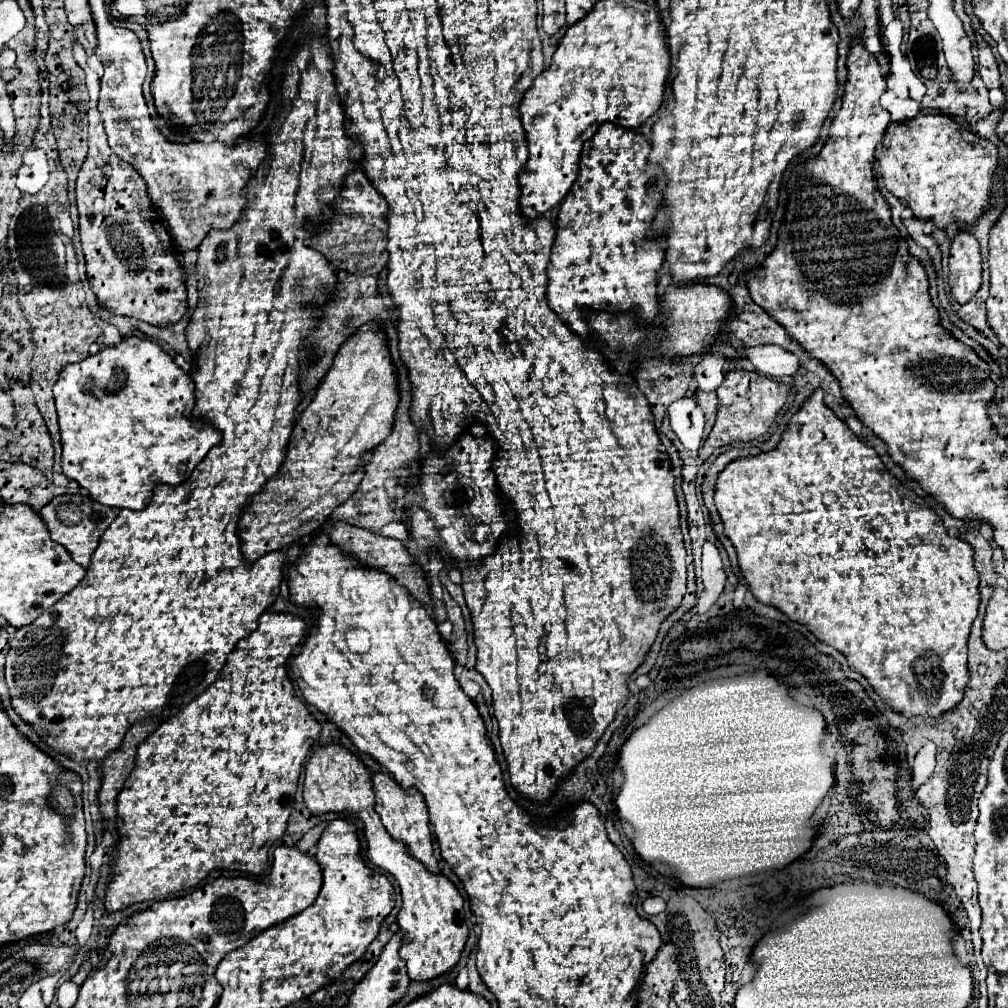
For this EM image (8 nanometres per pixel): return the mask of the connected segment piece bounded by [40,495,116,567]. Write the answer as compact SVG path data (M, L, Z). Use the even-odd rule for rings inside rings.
M58 495L40 511L40 515L44 517L50 529L50 537L60 545L64 545L70 551L72 559L82 567L90 565L90 557L96 551L102 533L116 519L116 513L112 507L104 507L92 501L90 497L82 497L82 495Z

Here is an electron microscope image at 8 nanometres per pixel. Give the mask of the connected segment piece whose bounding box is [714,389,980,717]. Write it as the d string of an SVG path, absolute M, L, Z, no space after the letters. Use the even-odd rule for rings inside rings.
M816 389L800 407L798 413L790 417L790 423L786 425L786 431L782 433L778 445L772 451L754 455L754 457L742 457L734 459L726 465L722 473L718 473L716 489L714 489L714 505L720 513L724 533L732 541L736 553L742 577L748 581L748 587L752 595L766 605L772 605L786 613L792 621L808 625L808 629L824 643L836 647L840 653L846 655L850 669L862 673L868 683L882 695L882 699L898 713L904 713L906 717L924 715L924 717L938 717L944 711L950 711L958 705L962 699L962 691L968 685L968 665L966 665L966 641L972 627L972 621L978 615L978 573L974 569L972 561L972 547L966 541L952 539L938 515L924 515L928 509L926 505L916 505L908 497L902 497L898 493L898 487L894 485L892 473L884 467L876 451L868 445L864 445L850 429L848 425L838 419L826 405L824 405L824 393L822 389Z

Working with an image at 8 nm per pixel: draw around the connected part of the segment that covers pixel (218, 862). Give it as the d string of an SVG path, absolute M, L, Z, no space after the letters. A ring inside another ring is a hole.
M264 613L258 619L258 629L252 631L248 637L244 637L232 655L228 657L226 665L222 667L218 679L196 699L192 699L186 707L182 707L180 713L164 721L154 733L148 735L148 739L140 745L140 755L136 755L136 767L130 773L130 777L124 783L124 789L118 795L118 833L120 833L120 843L114 851L114 867L112 867L112 881L106 891L106 911L120 911L126 909L132 903L140 901L152 901L152 899L166 899L170 895L188 891L196 887L202 879L208 877L210 871L214 869L232 869L232 871L242 871L242 873L252 873L260 875L268 867L268 849L272 847L274 841L278 841L284 831L286 823L294 805L294 795L296 787L303 769L304 759L310 753L321 731L320 723L308 713L306 705L296 697L294 685L288 677L286 663L288 657L294 653L298 643L302 641L304 633L308 629L308 623L300 615L292 613Z

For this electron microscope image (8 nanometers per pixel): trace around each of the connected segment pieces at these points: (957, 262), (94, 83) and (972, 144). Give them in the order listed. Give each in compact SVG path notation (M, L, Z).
M958 231L950 249L950 291L958 303L970 301L982 283L980 245L972 233Z
M74 43L74 59L85 72L85 84L90 92L88 109L88 155L86 161L78 173L76 181L76 203L78 203L78 215L80 215L80 239L82 239L82 249L86 255L86 275L92 285L92 291L102 307L116 315L128 315L138 321L156 325L156 327L168 327L178 323L186 309L186 287L184 287L184 271L182 265L176 259L172 239L156 213L154 205L150 203L146 183L130 167L130 163L118 159L110 151L102 119L98 117L99 101L99 77L97 73L87 64L87 54L80 43Z
M918 113L906 123L890 123L876 159L886 189L898 199L906 199L916 217L932 219L938 227L952 221L974 223L990 205L988 195L998 165L998 149L948 115Z

